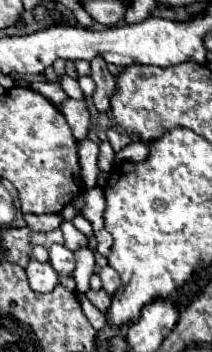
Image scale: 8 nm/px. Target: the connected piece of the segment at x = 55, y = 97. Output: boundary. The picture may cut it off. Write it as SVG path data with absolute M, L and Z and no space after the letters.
M33 82L31 89L35 89L37 93L41 93L45 99L49 99L55 107L61 107L61 103L67 99L67 95L63 93L63 89L57 83Z

